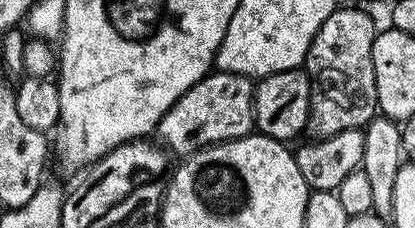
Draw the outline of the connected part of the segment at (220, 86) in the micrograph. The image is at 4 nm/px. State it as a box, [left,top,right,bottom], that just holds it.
[158,70,256,157]

